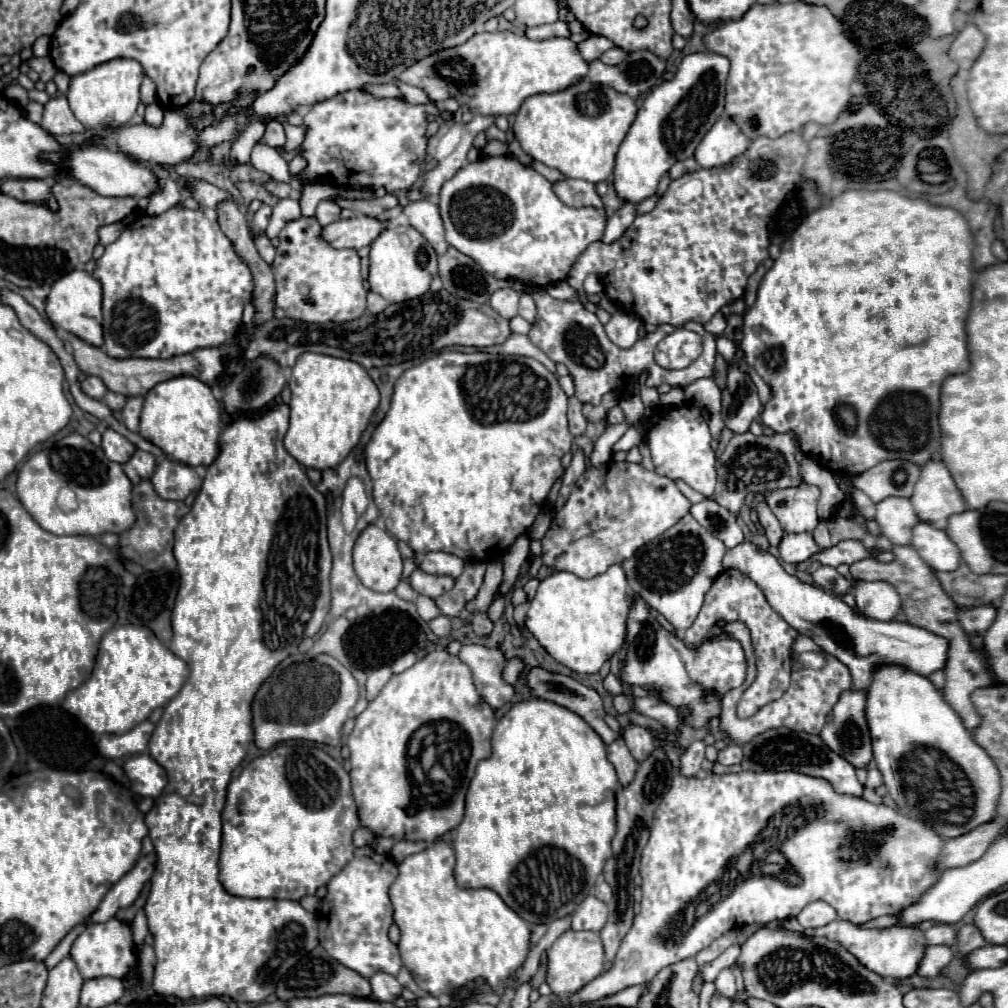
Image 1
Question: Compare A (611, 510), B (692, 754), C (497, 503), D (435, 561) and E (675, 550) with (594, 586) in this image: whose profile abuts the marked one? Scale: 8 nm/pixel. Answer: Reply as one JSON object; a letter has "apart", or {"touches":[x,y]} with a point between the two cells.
{"A":{"touches":[588,577]},"B":"apart","C":"apart","D":"apart","E":{"touches":[626,577]}}

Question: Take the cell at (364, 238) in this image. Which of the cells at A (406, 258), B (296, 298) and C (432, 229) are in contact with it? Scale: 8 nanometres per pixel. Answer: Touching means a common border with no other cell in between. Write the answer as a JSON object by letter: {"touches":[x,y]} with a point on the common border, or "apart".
{"A":{"touches":[377,236]},"B":{"touches":[335,247]},"C":"apart"}

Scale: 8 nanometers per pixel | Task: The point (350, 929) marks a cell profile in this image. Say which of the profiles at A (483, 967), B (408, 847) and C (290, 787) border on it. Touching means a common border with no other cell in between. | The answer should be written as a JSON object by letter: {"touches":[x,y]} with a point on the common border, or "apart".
{"A":{"touches":[389,896]},"B":{"touches":[392,858]},"C":{"touches":[340,871]}}

